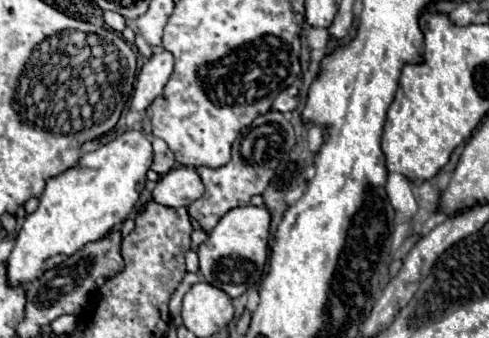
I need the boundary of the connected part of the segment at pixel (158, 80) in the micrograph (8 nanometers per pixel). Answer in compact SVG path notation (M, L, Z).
M156 49L152 57L144 63L140 69L140 75L134 85L134 97L132 97L132 109L146 111L150 103L162 93L166 81L172 75L174 57L166 49Z

